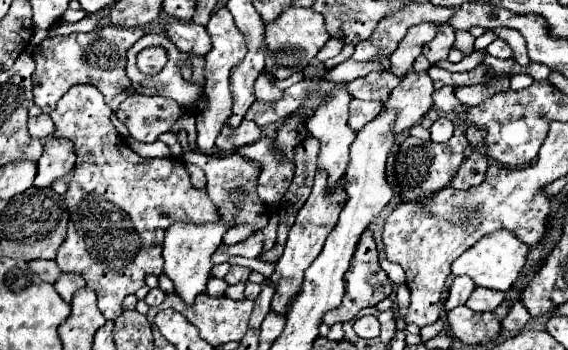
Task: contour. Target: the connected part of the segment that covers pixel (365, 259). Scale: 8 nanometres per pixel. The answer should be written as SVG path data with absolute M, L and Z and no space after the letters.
M364 231L364 235L358 241L356 253L352 257L352 265L346 273L346 291L344 291L344 299L342 305L338 309L332 309L324 315L324 323L326 325L334 325L334 323L346 323L350 321L360 309L364 307L374 307L376 303L380 303L382 299L386 299L392 293L392 281L388 279L388 275L384 273L384 269L378 263L378 251L376 251L376 243L370 231Z

